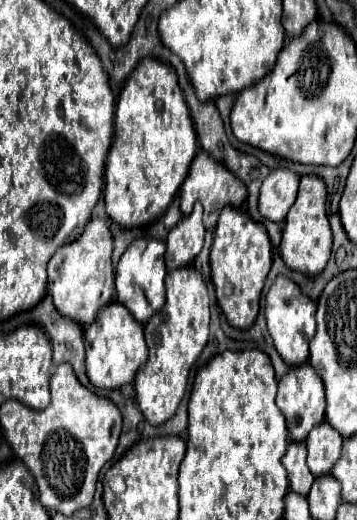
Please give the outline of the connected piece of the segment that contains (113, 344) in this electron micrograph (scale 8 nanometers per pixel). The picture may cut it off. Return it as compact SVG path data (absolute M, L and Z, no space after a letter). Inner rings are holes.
M113 299L107 303L91 325L85 327L85 349L87 349L87 375L95 387L119 389L135 379L137 369L147 361L147 345L143 337L143 325Z

